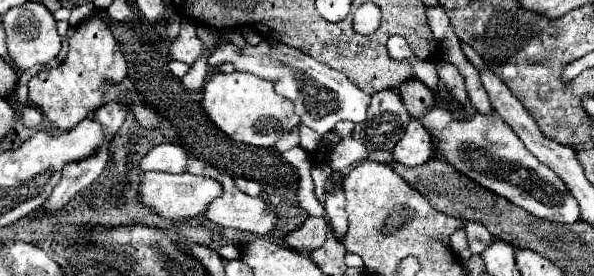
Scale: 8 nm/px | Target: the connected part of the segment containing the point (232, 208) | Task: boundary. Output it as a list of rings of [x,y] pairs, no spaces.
[[[187,150],[187,172],[189,174],[203,174],[203,176],[211,176],[215,180],[219,180],[219,184],[223,184],[223,194],[219,198],[215,198],[207,208],[205,208],[205,218],[215,222],[217,226],[223,226],[223,228],[235,228],[235,230],[245,230],[245,232],[253,232],[253,234],[259,234],[259,236],[267,236],[273,232],[275,228],[275,222],[277,222],[277,216],[275,212],[269,210],[269,206],[261,200],[261,198],[253,198],[253,196],[247,196],[243,192],[239,192],[233,184],[233,178],[227,174],[227,172],[221,172],[209,164],[205,164],[201,158],[193,156],[189,150]]]

